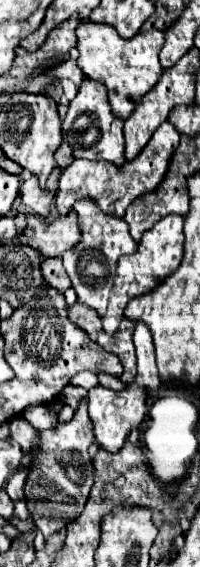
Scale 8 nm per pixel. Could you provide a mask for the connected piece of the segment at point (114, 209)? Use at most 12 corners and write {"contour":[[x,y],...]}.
{"contour":[[170,120],[122,166],[74,158],[62,170],[58,212],[90,196],[106,214],[166,174],[180,134]]}

